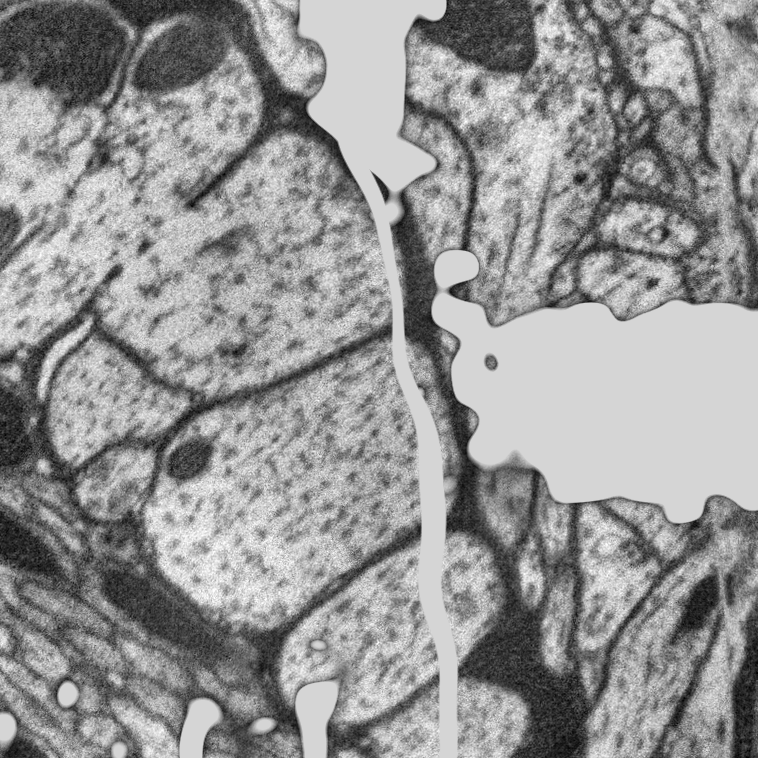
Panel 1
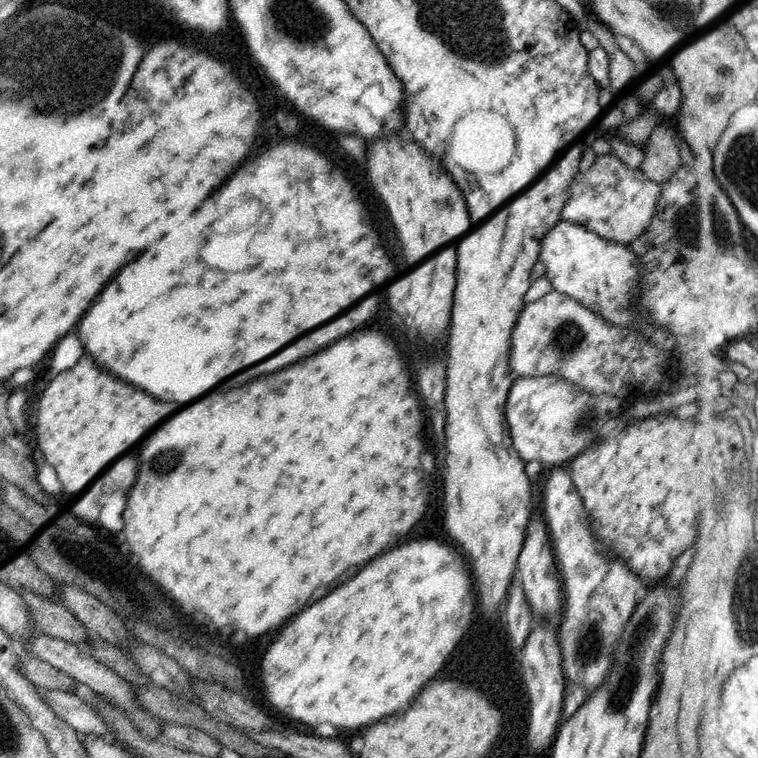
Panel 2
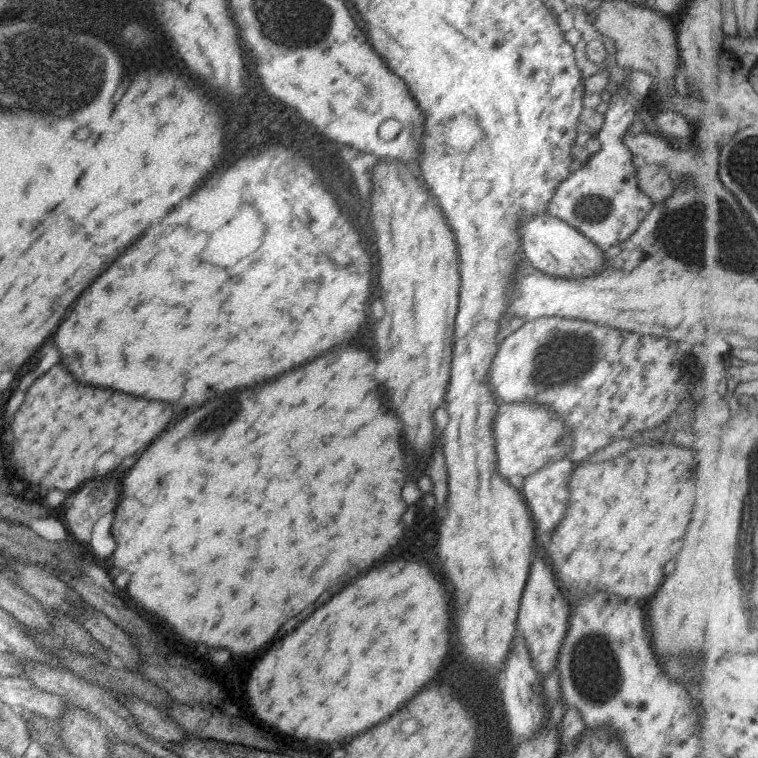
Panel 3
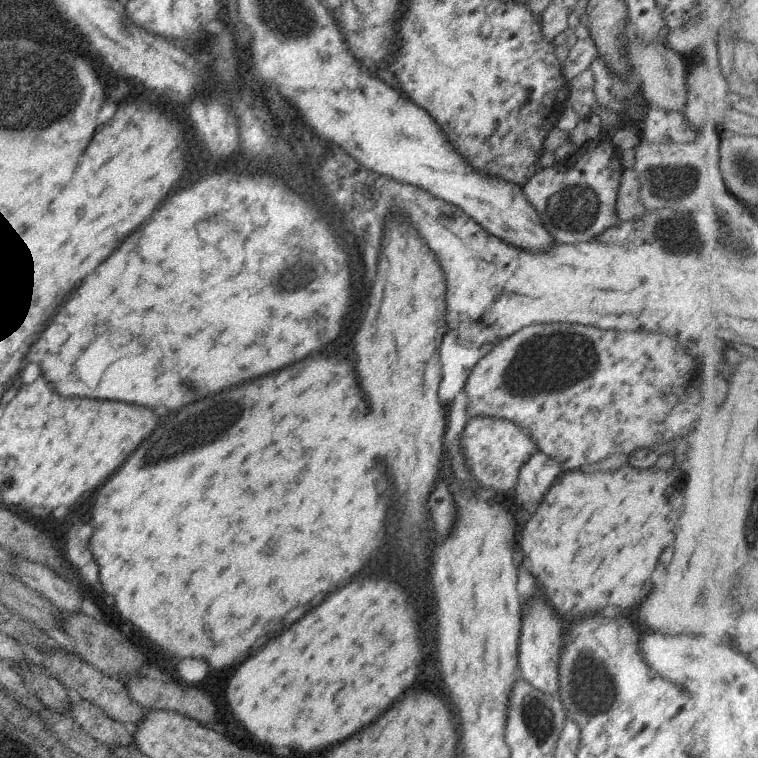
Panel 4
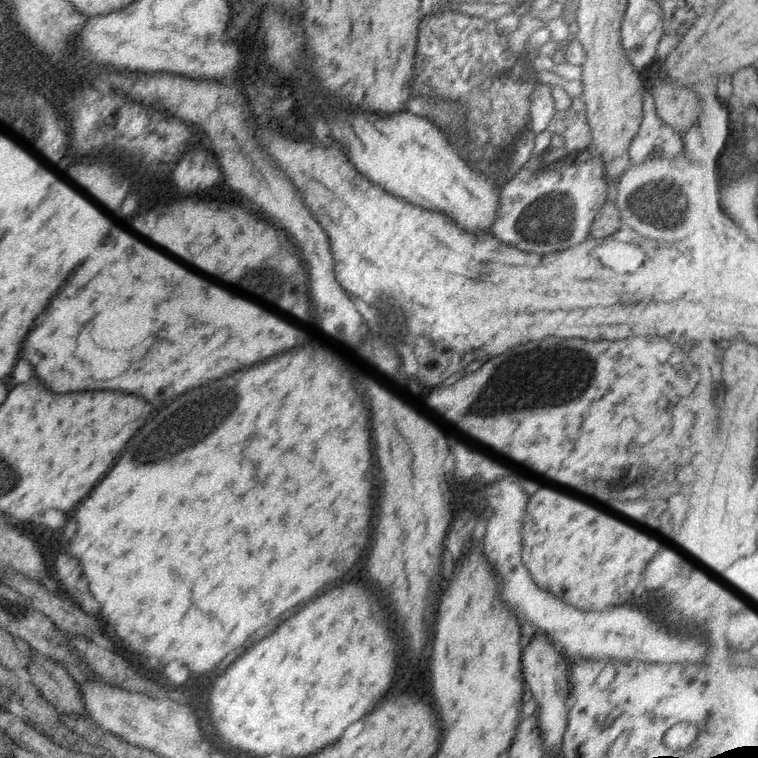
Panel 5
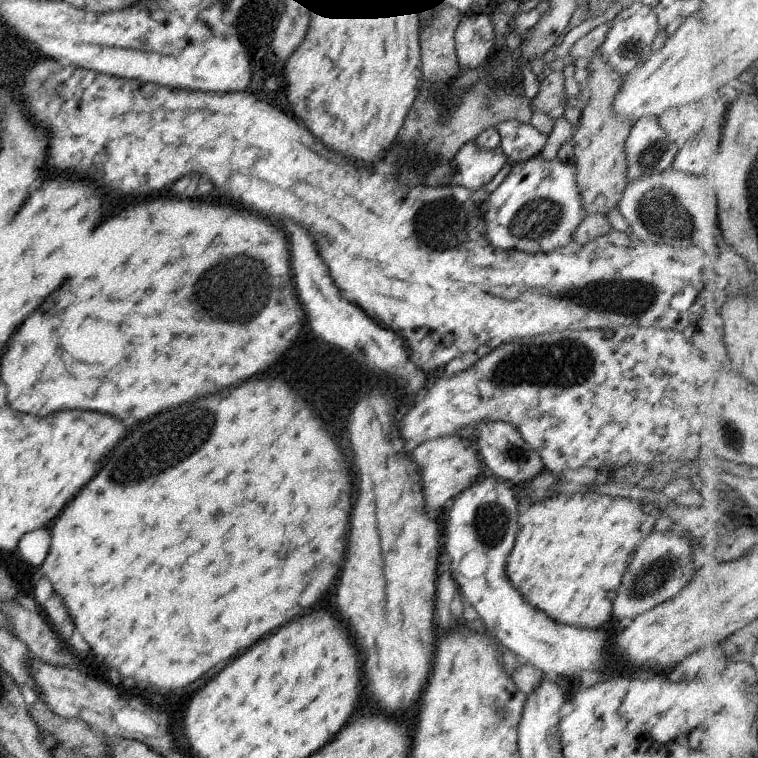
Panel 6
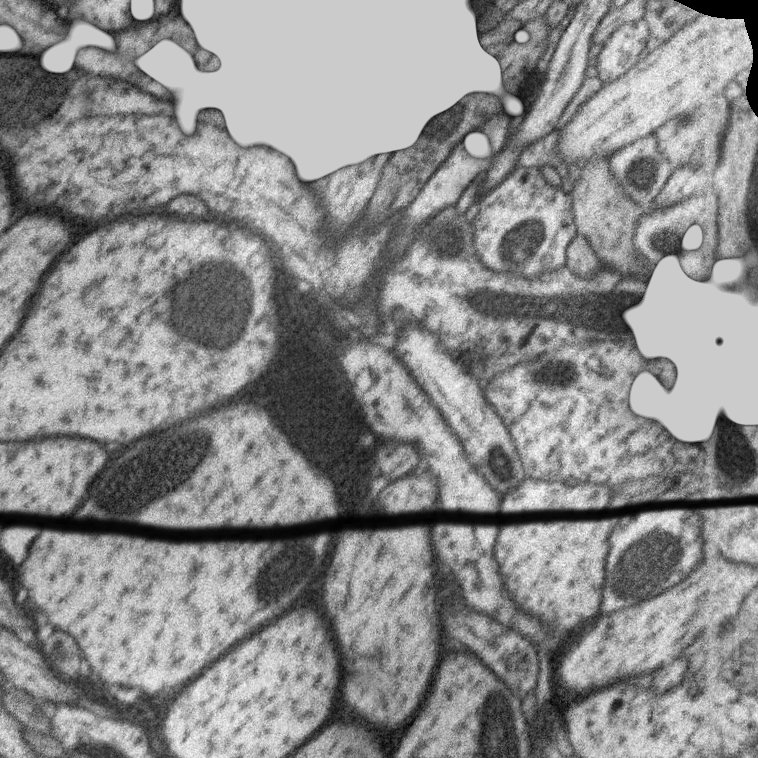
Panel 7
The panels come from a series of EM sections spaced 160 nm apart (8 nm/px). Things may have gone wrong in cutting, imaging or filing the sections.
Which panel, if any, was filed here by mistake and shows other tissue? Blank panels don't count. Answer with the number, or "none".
none

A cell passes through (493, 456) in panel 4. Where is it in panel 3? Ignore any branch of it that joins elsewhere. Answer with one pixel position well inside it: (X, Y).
(528, 437)

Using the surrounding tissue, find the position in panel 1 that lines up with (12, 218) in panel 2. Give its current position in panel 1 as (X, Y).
(4, 216)

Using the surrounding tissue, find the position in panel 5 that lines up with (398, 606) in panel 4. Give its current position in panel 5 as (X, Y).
(405, 595)

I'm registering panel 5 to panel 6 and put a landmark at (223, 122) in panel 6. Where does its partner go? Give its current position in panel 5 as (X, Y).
(219, 128)

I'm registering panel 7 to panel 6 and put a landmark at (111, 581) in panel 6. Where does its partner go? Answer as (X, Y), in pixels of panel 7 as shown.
(111, 561)

